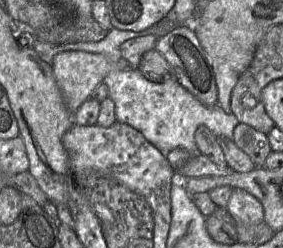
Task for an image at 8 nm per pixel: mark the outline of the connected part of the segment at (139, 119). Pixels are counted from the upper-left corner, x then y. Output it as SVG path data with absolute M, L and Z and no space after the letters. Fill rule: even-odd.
M114 68L103 82L108 86L109 97L115 104L116 120L140 131L166 158L175 148L183 148L191 156L201 154L194 137L200 125L208 127L216 137L232 139L233 130L239 123L233 113L227 114L218 104L208 106L200 102L175 78L152 82L137 68Z

